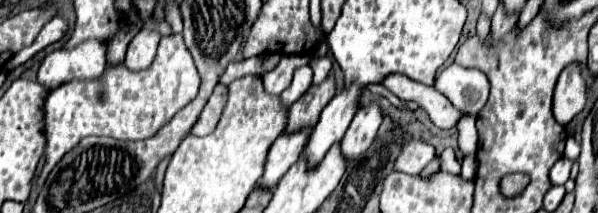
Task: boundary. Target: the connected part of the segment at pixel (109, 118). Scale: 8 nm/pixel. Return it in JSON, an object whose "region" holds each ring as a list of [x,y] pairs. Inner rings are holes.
{"region":[[[172,34],[160,38],[158,54],[148,70],[132,72],[122,62],[108,64],[106,72],[96,80],[68,82],[50,90],[44,102],[46,162],[36,178],[36,186],[42,188],[48,172],[86,136],[112,136],[118,140],[144,140],[154,136],[180,108],[196,98],[198,88],[200,76],[182,34]]]}

